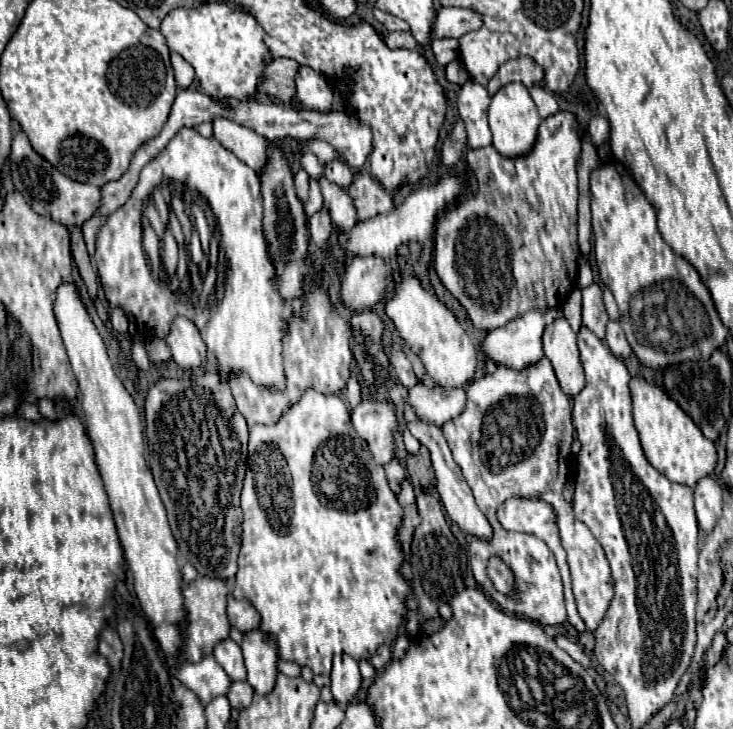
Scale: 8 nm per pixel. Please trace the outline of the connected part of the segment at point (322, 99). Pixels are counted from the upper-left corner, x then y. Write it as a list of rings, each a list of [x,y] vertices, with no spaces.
[[[300,66],[295,78],[297,85],[297,99],[313,111],[327,111],[333,99],[333,87],[329,85],[329,79],[317,73],[315,79],[305,79],[305,66]]]

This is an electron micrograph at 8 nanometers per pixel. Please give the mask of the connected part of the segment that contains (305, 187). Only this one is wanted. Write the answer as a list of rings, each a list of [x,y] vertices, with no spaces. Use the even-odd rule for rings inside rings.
[[[305,169],[297,171],[297,175],[295,175],[295,187],[297,187],[299,199],[307,201],[309,199],[309,175],[307,175]]]

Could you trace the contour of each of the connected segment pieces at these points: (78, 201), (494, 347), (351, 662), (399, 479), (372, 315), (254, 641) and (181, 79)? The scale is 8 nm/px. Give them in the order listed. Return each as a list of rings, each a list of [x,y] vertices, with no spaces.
[[[25,133],[15,135],[9,157],[11,157],[9,163],[11,163],[13,185],[17,187],[17,191],[21,191],[23,197],[25,197],[25,193],[29,195],[29,203],[35,209],[35,213],[39,213],[43,217],[47,217],[47,213],[49,213],[49,217],[53,221],[61,223],[67,229],[73,229],[73,227],[83,227],[83,223],[89,221],[101,207],[103,195],[101,195],[99,187],[89,185],[89,183],[79,183],[79,181],[73,181],[73,179],[61,175],[51,163],[47,163],[43,157],[39,157],[33,151]]]
[[[529,311],[505,327],[493,329],[485,337],[485,351],[497,365],[511,369],[525,369],[543,359],[541,335],[545,319],[541,311]]]
[[[337,653],[333,657],[330,679],[333,699],[339,705],[351,703],[361,685],[361,673],[359,673],[357,661],[345,653]]]
[[[393,459],[391,463],[385,465],[385,473],[387,473],[387,481],[391,485],[391,489],[395,493],[401,491],[401,485],[405,483],[405,475],[407,475],[407,469],[399,463],[399,459]]]
[[[353,311],[349,323],[355,331],[361,331],[365,337],[371,337],[373,341],[381,341],[385,331],[385,323],[375,311]]]
[[[253,629],[245,633],[245,639],[241,643],[245,667],[247,667],[247,681],[255,689],[255,693],[267,695],[275,687],[277,679],[277,641],[273,635]]]
[[[171,53],[171,65],[173,65],[173,71],[175,71],[177,87],[189,87],[195,79],[195,71],[191,69],[191,65],[183,57],[179,57],[177,53]]]

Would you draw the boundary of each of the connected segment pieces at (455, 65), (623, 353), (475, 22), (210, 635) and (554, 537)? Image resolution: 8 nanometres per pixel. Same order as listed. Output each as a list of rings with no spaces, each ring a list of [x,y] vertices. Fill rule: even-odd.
[[[459,57],[447,65],[447,81],[457,83],[457,85],[463,85],[467,81],[467,73],[465,73],[463,61]]]
[[[609,321],[607,323],[607,335],[605,335],[605,343],[607,347],[621,359],[627,359],[629,355],[633,355],[633,349],[619,325],[619,321]]]
[[[441,7],[437,11],[435,23],[433,23],[433,37],[435,39],[459,39],[461,35],[475,31],[481,25],[479,13],[471,9],[459,9],[459,7]]]
[[[197,577],[195,581],[187,583],[183,587],[185,597],[185,609],[187,609],[187,627],[185,627],[185,647],[183,647],[183,659],[185,661],[199,661],[205,655],[211,655],[215,645],[229,637],[229,617],[227,617],[227,595],[229,587],[223,579],[209,579],[209,577]]]
[[[513,497],[511,501],[505,501],[499,511],[497,511],[497,519],[501,523],[501,527],[507,531],[518,531],[523,533],[531,533],[539,539],[545,541],[547,547],[551,549],[553,555],[555,555],[555,561],[559,565],[559,571],[561,571],[561,577],[563,577],[563,587],[565,587],[565,603],[567,603],[567,615],[569,615],[569,623],[575,627],[575,629],[585,629],[585,623],[583,619],[579,617],[577,609],[575,609],[575,601],[573,601],[573,593],[571,593],[571,579],[569,579],[569,565],[565,561],[565,553],[563,553],[563,547],[559,545],[559,531],[555,529],[555,515],[551,513],[551,509],[547,509],[547,505],[543,505],[543,501],[519,501],[519,497]]]

